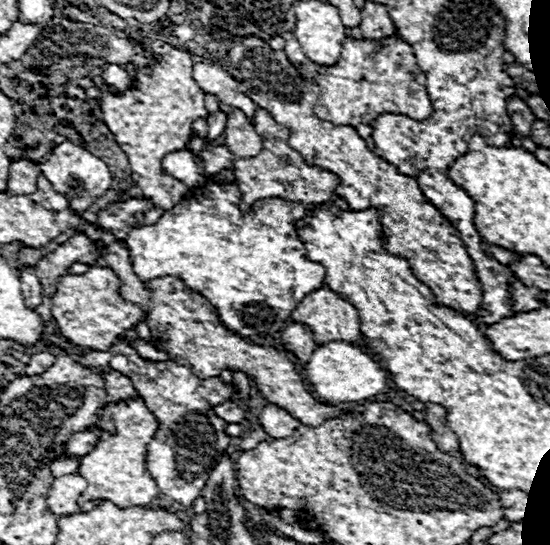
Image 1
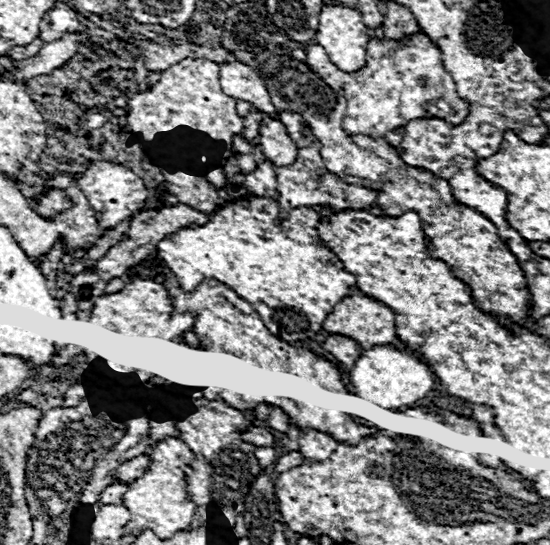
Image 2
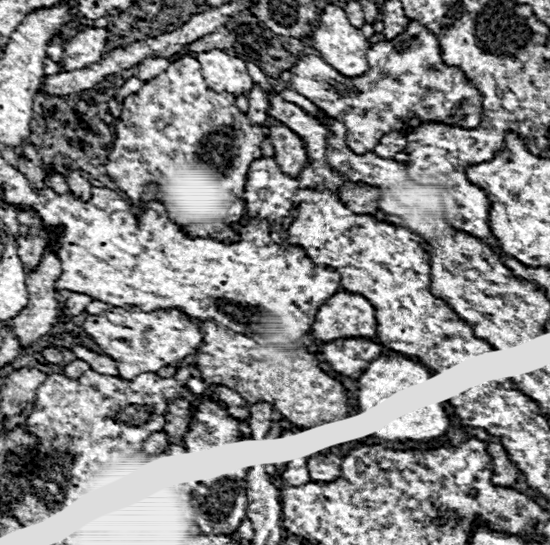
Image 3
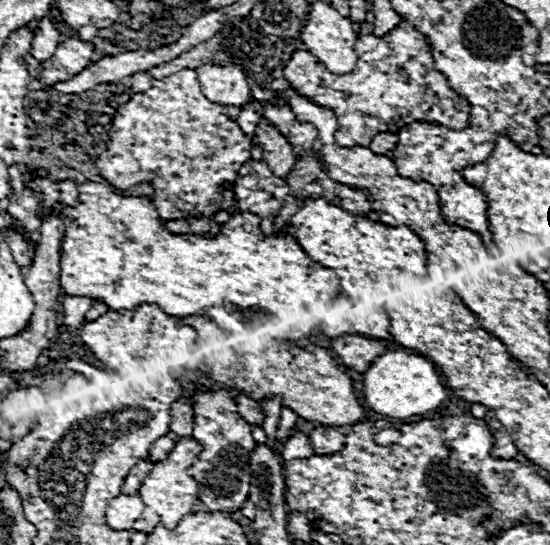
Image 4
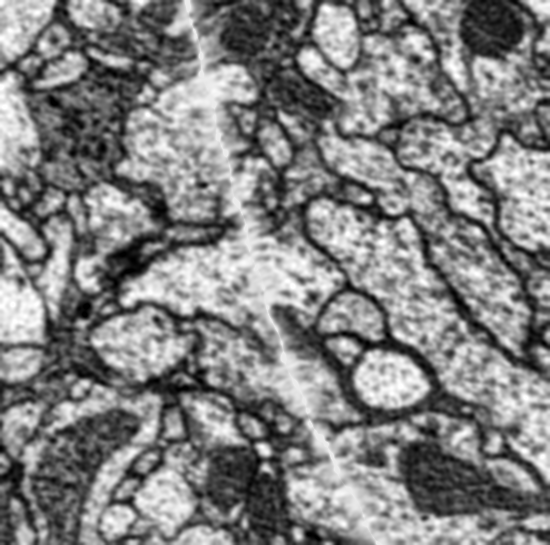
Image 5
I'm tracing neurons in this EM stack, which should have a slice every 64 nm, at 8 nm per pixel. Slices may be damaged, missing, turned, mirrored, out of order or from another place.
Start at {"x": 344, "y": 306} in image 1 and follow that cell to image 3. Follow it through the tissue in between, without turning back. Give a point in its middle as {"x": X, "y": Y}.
{"x": 343, "y": 316}

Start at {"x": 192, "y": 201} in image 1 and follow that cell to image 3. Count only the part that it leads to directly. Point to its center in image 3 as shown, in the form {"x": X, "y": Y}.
{"x": 121, "y": 260}

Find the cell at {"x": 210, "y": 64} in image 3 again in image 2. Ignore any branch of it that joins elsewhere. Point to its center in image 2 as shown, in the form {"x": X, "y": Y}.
{"x": 239, "y": 81}

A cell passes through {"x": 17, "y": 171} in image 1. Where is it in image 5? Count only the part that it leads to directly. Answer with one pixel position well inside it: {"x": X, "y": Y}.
{"x": 58, "y": 230}

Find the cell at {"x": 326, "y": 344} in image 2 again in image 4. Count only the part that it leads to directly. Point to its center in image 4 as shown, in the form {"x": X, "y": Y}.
{"x": 357, "y": 352}

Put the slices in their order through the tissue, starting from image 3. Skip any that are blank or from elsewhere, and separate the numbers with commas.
3, 4, 5, 2, 1

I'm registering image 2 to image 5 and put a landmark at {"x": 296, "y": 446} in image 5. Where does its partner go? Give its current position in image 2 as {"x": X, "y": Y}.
{"x": 290, "y": 448}

